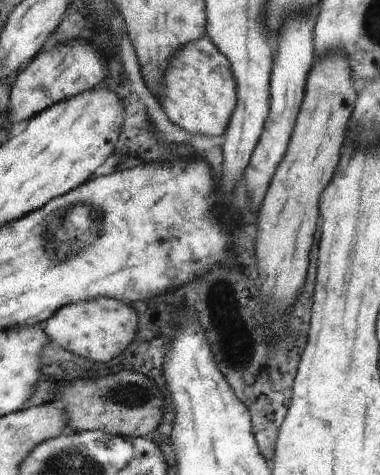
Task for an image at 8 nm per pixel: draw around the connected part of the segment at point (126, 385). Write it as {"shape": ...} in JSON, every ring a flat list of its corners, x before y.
{"shape":[[120,372,96,380,76,380,76,384,66,390,66,396,60,396,57,407,66,410,74,420,70,426,72,432,98,431,126,438,146,438,162,426,166,394,152,378,144,374]]}

